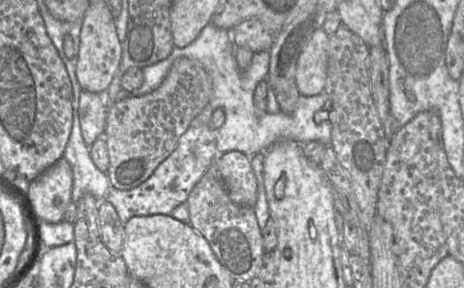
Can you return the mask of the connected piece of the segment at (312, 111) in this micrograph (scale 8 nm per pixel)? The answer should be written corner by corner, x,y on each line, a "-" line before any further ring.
210,22
202,29
191,44
183,48
174,46
171,54
166,59
143,68
144,80
138,89
127,92
121,87
121,78
124,73
123,71
119,71
118,68
107,89
110,104
126,96
139,97
157,89
169,72
174,60
178,57
187,57
197,61
209,74
212,81
211,98
201,113
191,121
190,126
208,126
210,129
216,129
212,123
214,110
222,108
225,112
225,122
218,129
216,141
218,154
239,151
250,157
267,151
279,141
287,140
293,140
300,145
314,141
325,146
331,146
332,124
328,119
320,123
315,121
317,112
329,109
329,96
324,91
315,96
300,95
296,108
291,114
284,114
282,112
277,114
257,114
253,102
254,92
260,81
267,80
270,53
269,51
254,53
250,66
246,70
241,70
236,61
235,49
236,46
232,41
231,31
217,28

